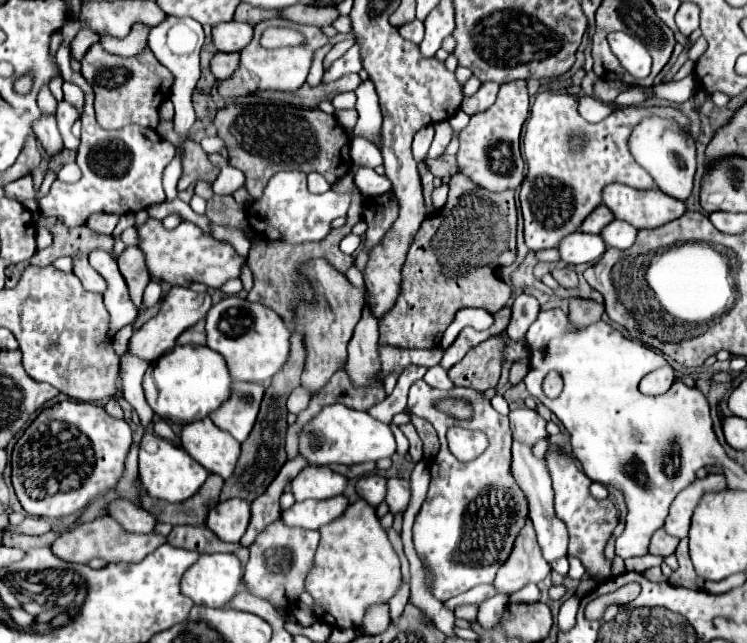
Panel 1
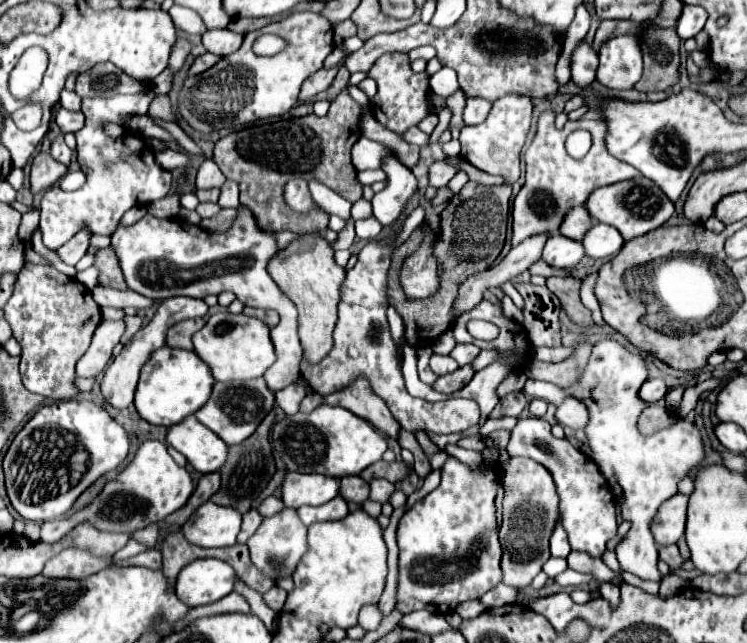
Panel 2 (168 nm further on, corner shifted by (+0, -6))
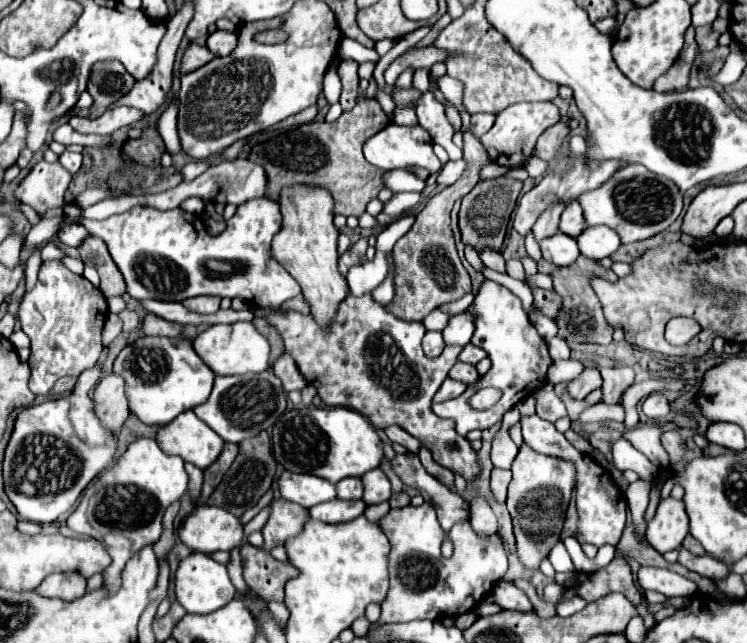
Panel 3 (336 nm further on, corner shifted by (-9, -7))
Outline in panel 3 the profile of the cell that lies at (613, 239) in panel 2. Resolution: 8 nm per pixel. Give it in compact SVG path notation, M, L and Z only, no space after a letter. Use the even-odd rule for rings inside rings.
M593 226L593 228L585 228L577 236L577 244L583 256L601 260L611 256L621 246L621 240L617 238L617 232L609 230L607 226Z

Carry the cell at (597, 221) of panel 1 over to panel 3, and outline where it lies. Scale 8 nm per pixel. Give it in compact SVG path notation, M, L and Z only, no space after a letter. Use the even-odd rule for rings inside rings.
M569 202L567 208L561 214L561 222L559 222L559 230L571 238L577 238L583 230L585 230L585 218L583 218L583 210L577 202Z

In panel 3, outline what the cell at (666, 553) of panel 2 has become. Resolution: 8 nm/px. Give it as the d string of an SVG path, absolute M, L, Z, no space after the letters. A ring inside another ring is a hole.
M681 548L681 552L679 552L679 564L683 564L685 568L689 568L705 578L711 578L711 580L725 580L729 576L729 568L723 562L719 562L707 554L695 556L685 548Z

